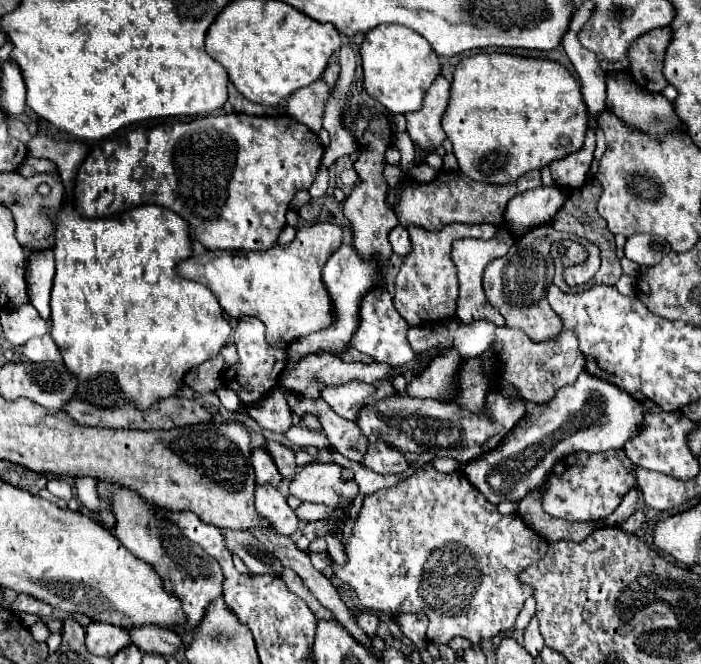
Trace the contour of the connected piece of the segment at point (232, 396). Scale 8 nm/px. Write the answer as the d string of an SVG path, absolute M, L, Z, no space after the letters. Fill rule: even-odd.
M220 386L220 388L216 390L216 394L218 394L218 398L220 398L222 406L224 406L224 408L228 408L230 412L238 412L238 410L242 408L242 402L240 402L238 394L236 394L234 390L230 390L228 386Z

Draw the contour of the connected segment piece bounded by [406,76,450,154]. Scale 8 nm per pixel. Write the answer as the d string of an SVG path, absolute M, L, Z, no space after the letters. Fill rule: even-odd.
M438 76L438 80L428 88L422 108L418 112L406 114L406 130L414 146L420 148L424 154L442 146L442 142L446 140L446 132L442 130L442 116L446 112L448 100L450 82L444 76Z

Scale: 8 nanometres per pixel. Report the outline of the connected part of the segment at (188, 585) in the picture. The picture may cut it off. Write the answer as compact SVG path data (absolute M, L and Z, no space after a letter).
M98 482L98 492L102 496L112 498L114 516L116 516L116 532L114 534L120 538L120 542L134 556L138 556L140 560L154 566L154 570L164 580L164 588L182 598L184 612L186 612L190 624L196 624L196 622L200 624L206 614L206 608L222 596L224 576L222 576L220 564L210 554L206 554L202 548L198 548L198 544L186 540L172 522L168 522L160 516L154 516L152 506L146 500L138 498L134 490L112 486L108 482Z

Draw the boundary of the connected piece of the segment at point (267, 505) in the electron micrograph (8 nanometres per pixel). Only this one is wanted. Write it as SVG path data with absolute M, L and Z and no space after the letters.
M256 486L256 512L282 536L292 536L298 530L294 510L274 486Z

